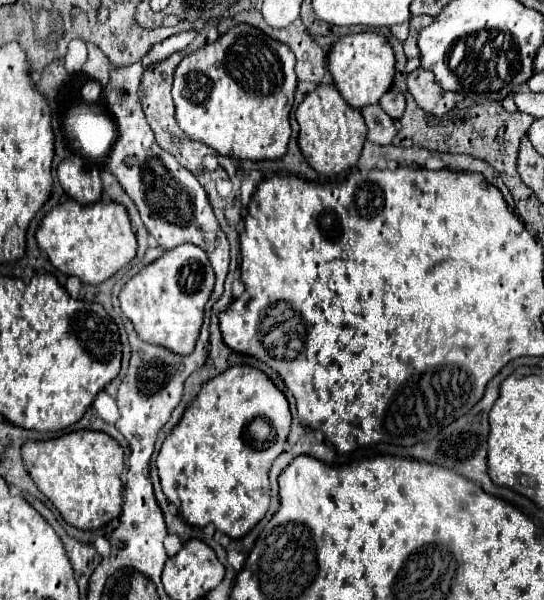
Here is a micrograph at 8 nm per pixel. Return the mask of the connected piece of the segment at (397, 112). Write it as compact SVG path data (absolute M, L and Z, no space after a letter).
M390 89L382 99L380 99L380 107L386 111L388 117L392 119L400 119L404 109L406 109L406 101L404 95L398 89Z

